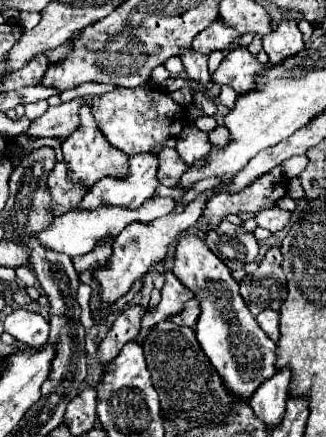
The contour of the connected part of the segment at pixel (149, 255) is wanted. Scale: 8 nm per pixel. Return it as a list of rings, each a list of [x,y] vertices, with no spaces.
[[[212,191],[202,193],[198,199],[194,199],[182,213],[172,213],[166,217],[160,217],[148,225],[144,223],[130,223],[130,227],[126,227],[116,239],[114,239],[114,251],[110,257],[110,265],[106,269],[98,269],[96,271],[96,279],[100,281],[100,295],[102,295],[102,309],[100,313],[108,313],[108,307],[120,299],[122,295],[126,295],[126,291],[130,291],[130,287],[134,285],[134,281],[142,279],[142,275],[148,273],[148,269],[156,263],[162,261],[168,255],[168,245],[188,227],[196,225],[196,221],[202,217],[204,211],[204,203],[212,197]]]

